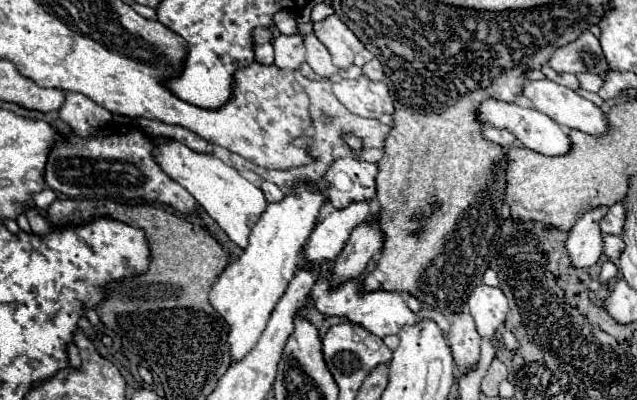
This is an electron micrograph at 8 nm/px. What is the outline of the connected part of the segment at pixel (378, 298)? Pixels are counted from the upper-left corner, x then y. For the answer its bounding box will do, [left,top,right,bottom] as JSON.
[311,262,417,338]

